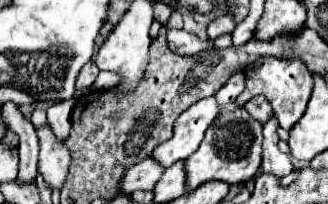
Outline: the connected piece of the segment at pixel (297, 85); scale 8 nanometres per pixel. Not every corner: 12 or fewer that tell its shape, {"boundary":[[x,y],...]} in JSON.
{"boundary":[[261,57],[245,69],[245,105],[265,95],[289,131],[303,117],[311,75],[301,59]]}

